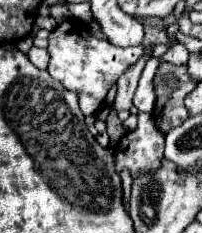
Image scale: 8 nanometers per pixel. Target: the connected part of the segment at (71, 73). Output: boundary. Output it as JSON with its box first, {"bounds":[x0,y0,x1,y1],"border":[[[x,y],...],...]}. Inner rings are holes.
{"bounds":[47,19,143,115],"border":[[[69,19],[51,31],[47,53],[49,75],[61,81],[63,87],[77,91],[83,115],[95,115],[97,109],[103,105],[109,87],[117,83],[117,77],[121,77],[123,69],[127,69],[127,65],[133,65],[143,55],[143,45],[115,47],[105,39],[93,37],[83,21]]]}

